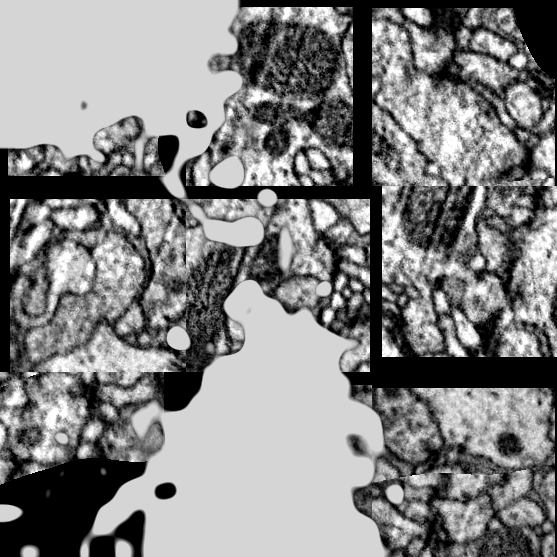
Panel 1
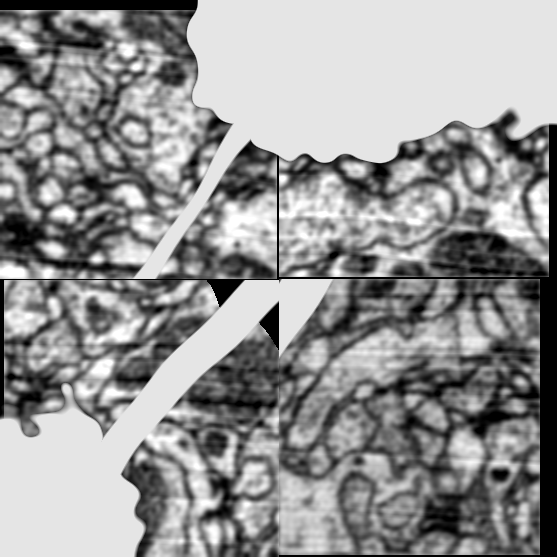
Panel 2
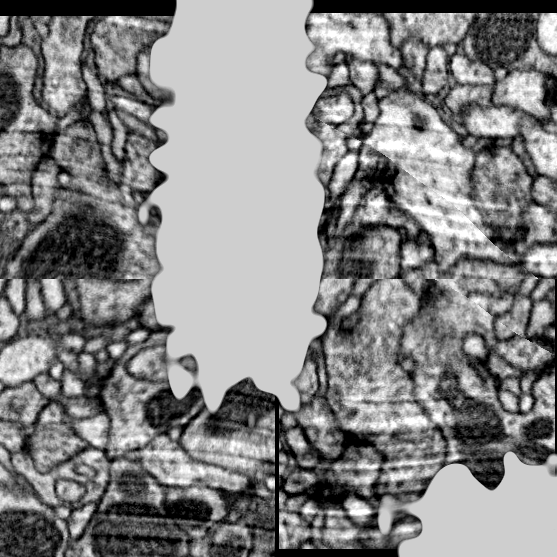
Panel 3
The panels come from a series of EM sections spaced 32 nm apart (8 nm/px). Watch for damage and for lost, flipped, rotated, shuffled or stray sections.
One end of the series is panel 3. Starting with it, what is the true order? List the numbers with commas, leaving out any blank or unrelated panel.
3, 1, 2

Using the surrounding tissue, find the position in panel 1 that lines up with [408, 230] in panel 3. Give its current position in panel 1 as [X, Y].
[147, 336]

